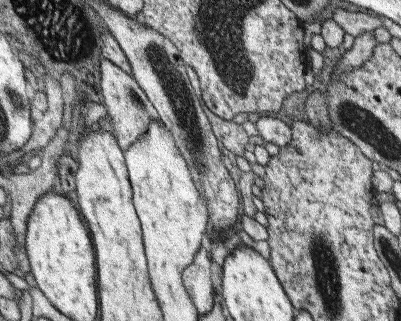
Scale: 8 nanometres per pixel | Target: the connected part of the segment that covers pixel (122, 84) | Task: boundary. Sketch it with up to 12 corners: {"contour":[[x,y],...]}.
{"contour":[[102,58],[99,89],[124,150],[151,122],[133,77]]}

